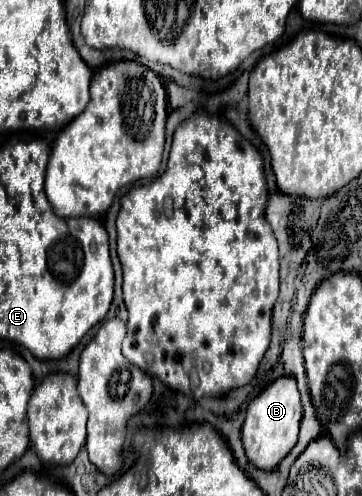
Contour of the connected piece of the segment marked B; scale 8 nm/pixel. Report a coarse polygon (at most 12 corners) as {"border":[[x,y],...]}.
{"border":[[282,376],[248,404],[248,460],[274,470],[296,444],[302,406]]}

